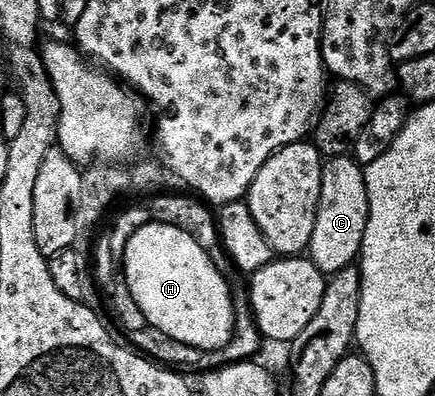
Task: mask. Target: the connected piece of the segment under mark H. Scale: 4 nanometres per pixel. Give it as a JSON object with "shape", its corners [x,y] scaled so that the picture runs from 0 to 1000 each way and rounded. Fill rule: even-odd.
{"shape":[[[340,563],[297,604],[278,689],[287,702],[287,730],[303,740],[347,831],[368,831],[411,871],[432,871],[434,879],[469,891],[494,891],[520,879],[540,831],[533,727],[524,702],[517,694],[513,702],[508,682],[513,679],[490,659],[485,644],[455,619],[444,593],[411,581],[407,571]]]}

